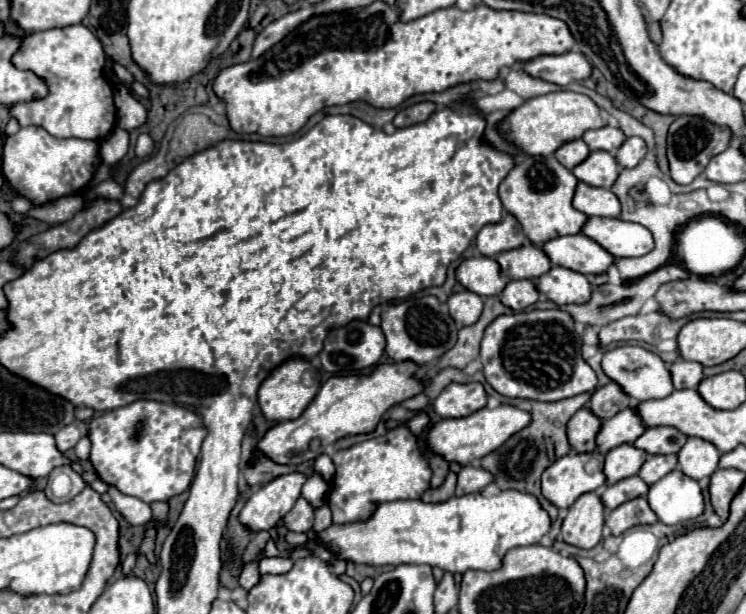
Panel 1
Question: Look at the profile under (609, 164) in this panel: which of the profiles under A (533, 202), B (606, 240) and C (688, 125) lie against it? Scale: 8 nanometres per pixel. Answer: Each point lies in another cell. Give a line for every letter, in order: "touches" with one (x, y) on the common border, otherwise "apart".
A: touches (575, 175)
B: apart
C: apart

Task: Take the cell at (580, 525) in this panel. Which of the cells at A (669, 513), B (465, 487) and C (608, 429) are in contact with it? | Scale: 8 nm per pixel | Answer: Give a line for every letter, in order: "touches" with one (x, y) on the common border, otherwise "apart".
A: apart
B: apart
C: apart

